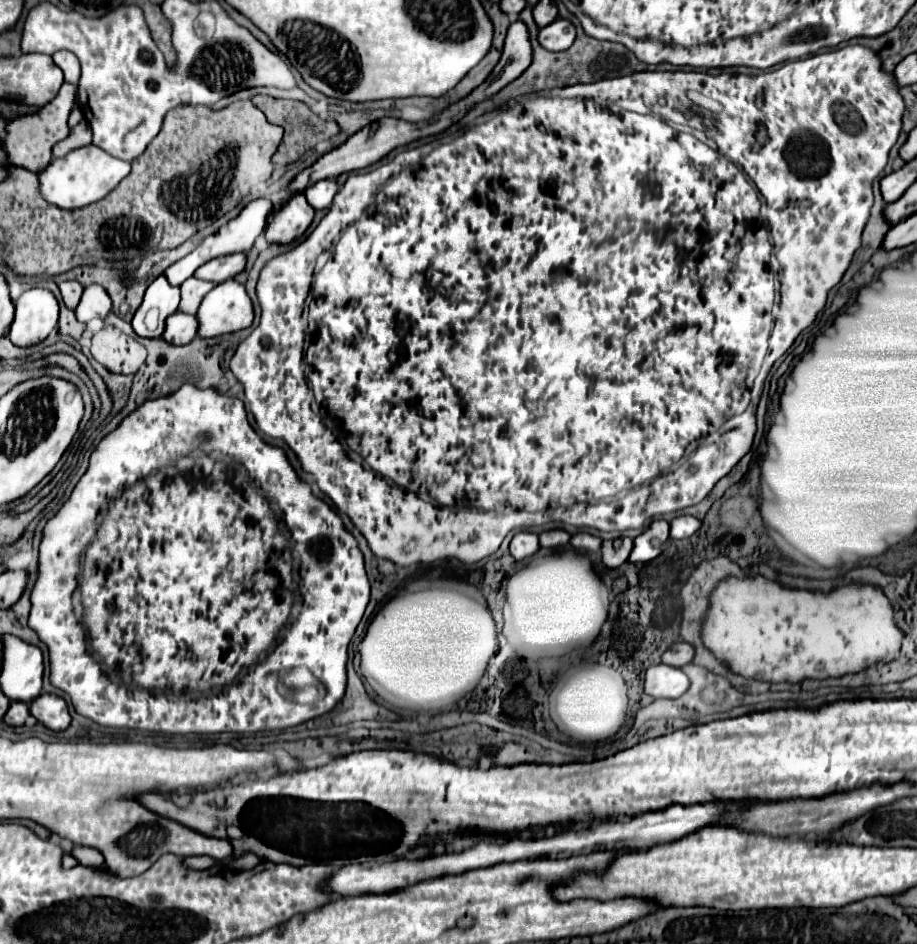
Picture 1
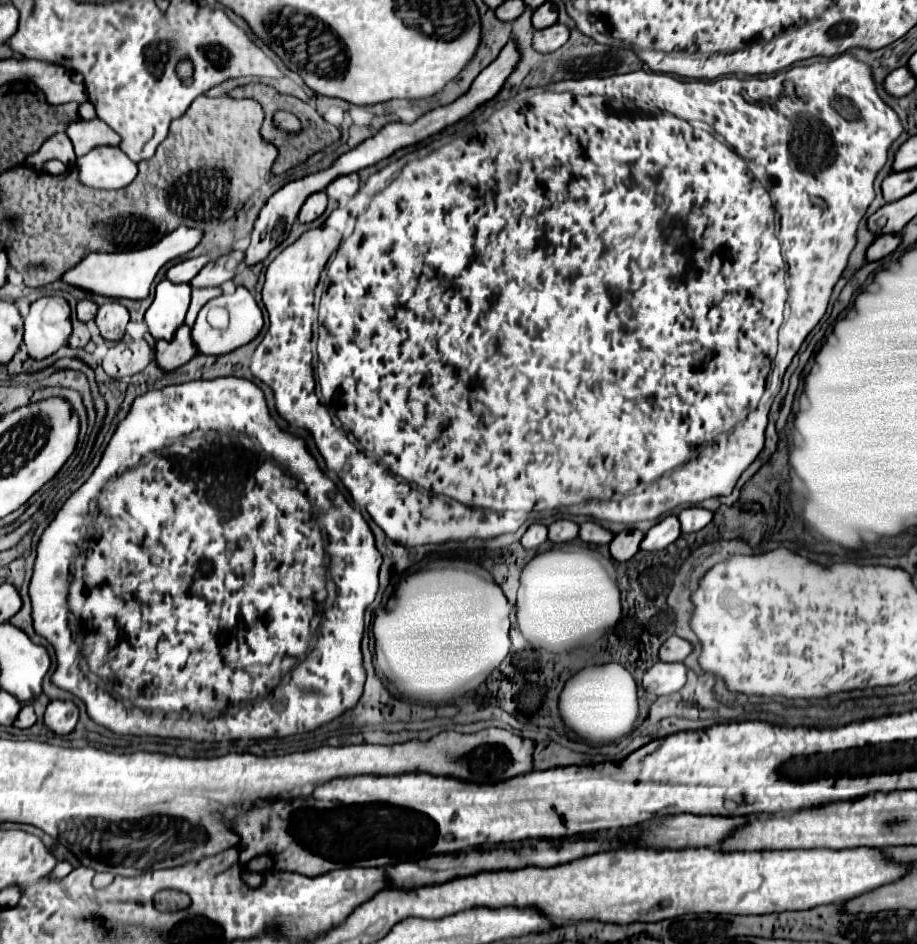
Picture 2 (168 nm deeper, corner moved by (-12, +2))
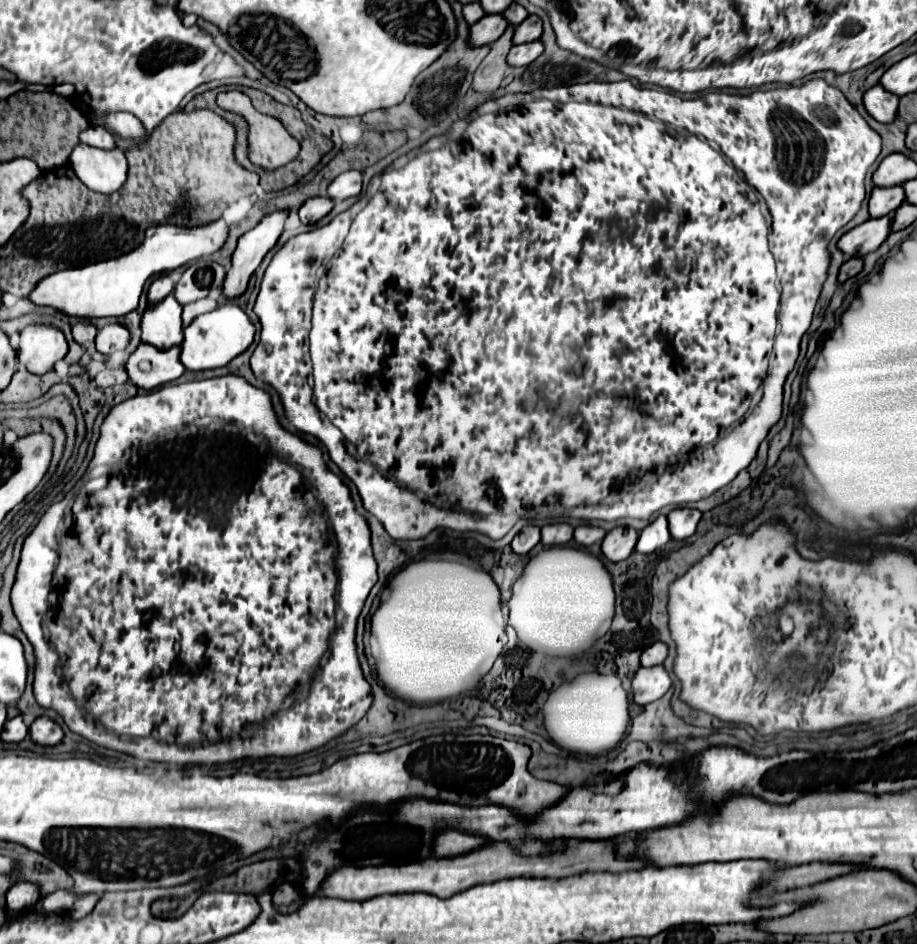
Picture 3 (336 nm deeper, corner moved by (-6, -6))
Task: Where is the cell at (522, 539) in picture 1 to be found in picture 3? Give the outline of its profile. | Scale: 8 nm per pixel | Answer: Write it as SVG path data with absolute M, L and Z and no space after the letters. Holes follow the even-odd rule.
M525 526L511 542L511 548L517 554L527 554L535 544L539 544L541 536L539 536L539 528L537 526Z

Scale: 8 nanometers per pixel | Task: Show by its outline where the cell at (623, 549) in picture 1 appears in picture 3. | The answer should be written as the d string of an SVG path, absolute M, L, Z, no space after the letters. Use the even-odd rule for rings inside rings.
M615 528L605 536L601 550L609 562L623 562L631 556L635 544L637 532L633 528Z

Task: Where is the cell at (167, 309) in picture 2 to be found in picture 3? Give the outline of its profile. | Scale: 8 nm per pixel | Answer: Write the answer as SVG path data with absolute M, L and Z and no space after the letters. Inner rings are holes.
M173 294L165 296L155 304L149 304L141 320L141 340L159 350L167 350L171 346L181 344L181 308L183 306L175 300Z

